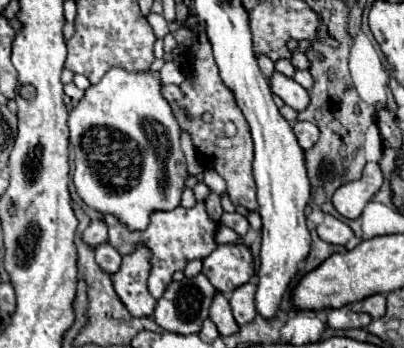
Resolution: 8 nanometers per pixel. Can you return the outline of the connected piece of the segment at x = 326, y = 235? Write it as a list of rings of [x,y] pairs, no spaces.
[[[326,214],[324,222],[316,228],[316,232],[324,242],[336,244],[336,246],[346,246],[346,242],[354,236],[352,228],[346,222],[342,222],[330,214]]]

